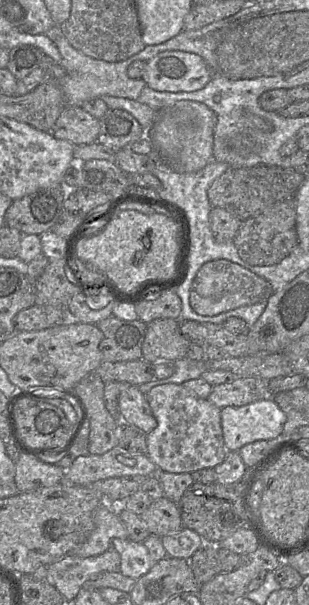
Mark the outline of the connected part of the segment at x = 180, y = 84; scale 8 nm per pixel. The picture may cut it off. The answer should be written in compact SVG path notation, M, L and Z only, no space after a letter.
M168 50L145 62L141 78L156 91L192 92L204 88L212 79L212 73L199 55Z

